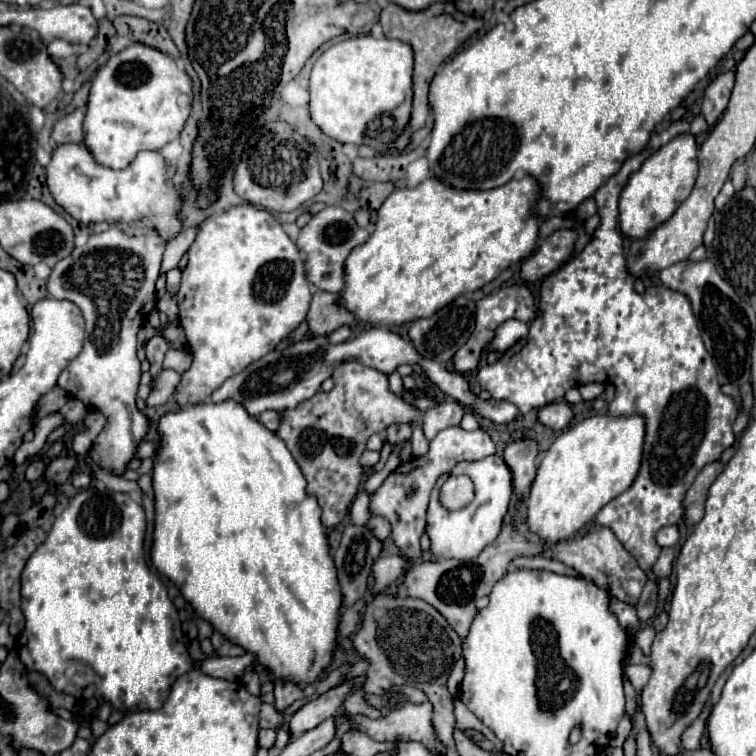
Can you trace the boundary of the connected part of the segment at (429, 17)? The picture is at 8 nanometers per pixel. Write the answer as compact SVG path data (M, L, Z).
M388 3L384 9L382 9L382 15L380 15L380 25L382 25L382 31L388 39L400 39L404 43L408 43L414 51L414 79L412 79L412 85L414 85L414 103L412 103L412 115L410 115L410 123L406 125L406 129L402 131L402 135L398 135L398 139L394 139L392 143L388 145L382 145L378 147L378 151L382 153L402 153L408 145L410 145L410 139L412 139L412 133L422 129L428 115L430 115L430 105L428 105L428 87L430 87L430 81L434 77L434 71L468 39L472 37L480 27L482 27L482 19L476 19L476 17L470 17L470 15L464 15L460 11L456 11L454 3L434 3L430 5L428 9L424 11L406 11L394 3Z

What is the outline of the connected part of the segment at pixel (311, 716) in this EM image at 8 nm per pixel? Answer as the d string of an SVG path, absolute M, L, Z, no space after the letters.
M356 677L352 679L350 683L344 683L344 685L338 685L330 691L326 691L324 695L320 695L318 699L312 699L308 701L302 709L298 709L290 721L288 721L288 731L292 737L296 737L298 733L304 733L304 731L310 731L314 729L316 725L320 725L324 719L332 717L338 707L344 703L346 695L350 691L354 691L354 683L356 681L364 681L364 677Z

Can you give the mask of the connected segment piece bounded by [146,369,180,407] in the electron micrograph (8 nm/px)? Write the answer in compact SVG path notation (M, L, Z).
M164 369L160 373L160 377L156 379L156 389L152 391L152 395L146 399L148 407L158 407L164 405L166 399L170 397L170 393L174 393L176 385L180 383L180 373L172 369Z

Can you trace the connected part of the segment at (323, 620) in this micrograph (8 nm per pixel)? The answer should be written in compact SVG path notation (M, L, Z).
M232 399L164 413L158 435L160 447L152 467L156 513L152 565L180 587L202 619L232 643L256 653L276 677L302 685L318 681L336 647L342 593L328 553L326 529L320 523L322 511L306 493L306 479L286 443Z

